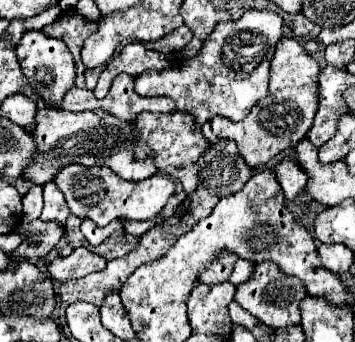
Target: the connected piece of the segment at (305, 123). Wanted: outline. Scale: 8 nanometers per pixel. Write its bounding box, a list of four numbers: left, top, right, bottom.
[210,38,320,168]

